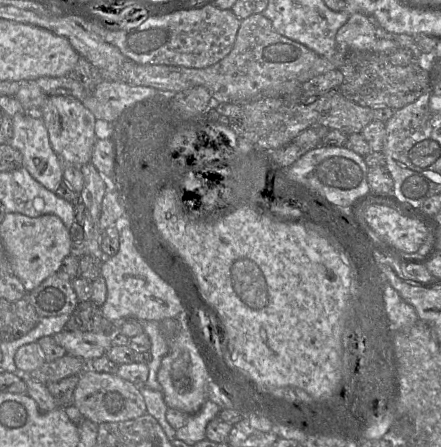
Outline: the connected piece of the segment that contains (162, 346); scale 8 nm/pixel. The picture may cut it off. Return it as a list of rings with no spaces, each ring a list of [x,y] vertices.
[[[168,318],[161,321],[140,320],[143,331],[151,341],[151,361],[147,364],[149,375],[146,386],[161,392],[161,385],[157,380],[157,372],[163,357],[168,353],[171,343],[179,334],[179,321]]]

